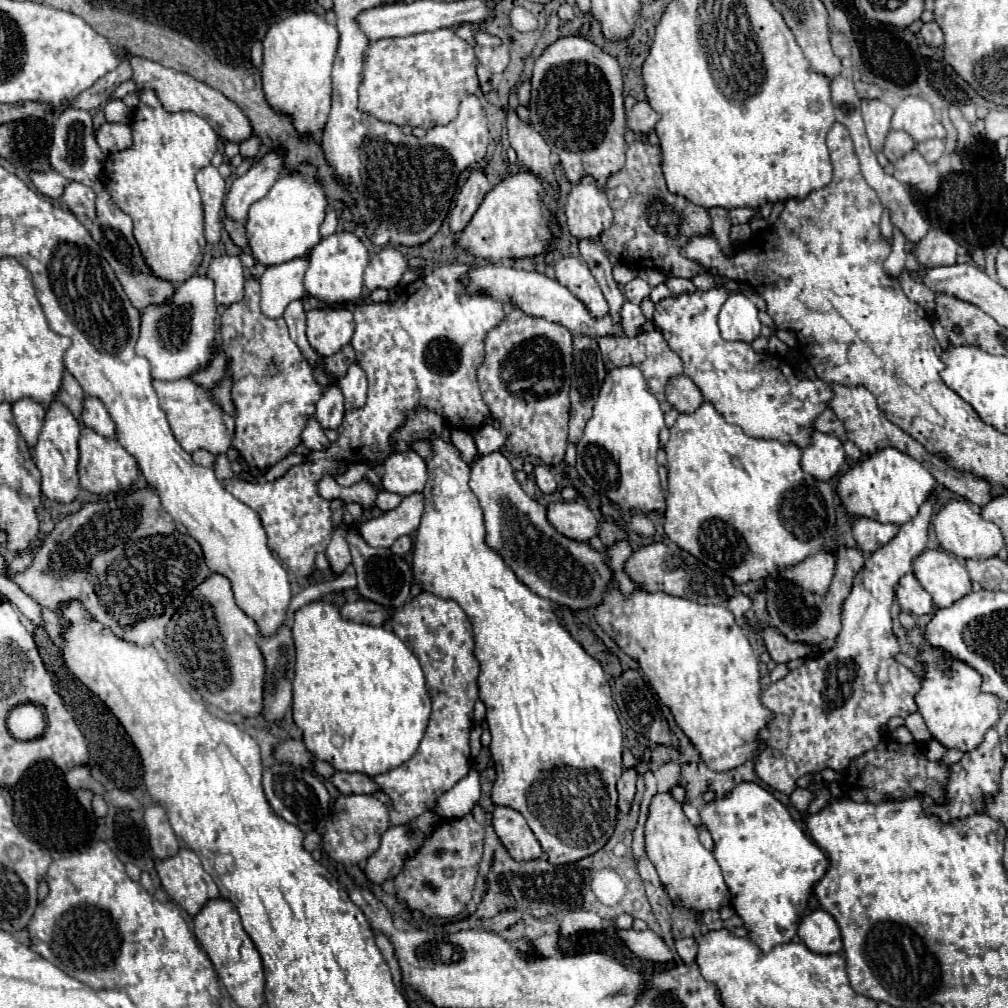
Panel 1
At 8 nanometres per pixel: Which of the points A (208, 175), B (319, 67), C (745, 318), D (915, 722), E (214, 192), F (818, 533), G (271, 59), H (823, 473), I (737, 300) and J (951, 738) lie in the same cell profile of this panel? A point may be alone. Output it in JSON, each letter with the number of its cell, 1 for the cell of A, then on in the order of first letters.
{"A":1,"B":2,"C":3,"D":4,"E":1,"F":5,"G":2,"H":6,"I":3,"J":7}

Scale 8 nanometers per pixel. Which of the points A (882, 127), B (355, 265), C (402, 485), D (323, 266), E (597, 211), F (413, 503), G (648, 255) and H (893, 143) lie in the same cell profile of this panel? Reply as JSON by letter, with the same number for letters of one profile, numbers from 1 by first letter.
{"A":1,"B":2,"C":3,"D":2,"E":4,"F":5,"G":6,"H":7}

